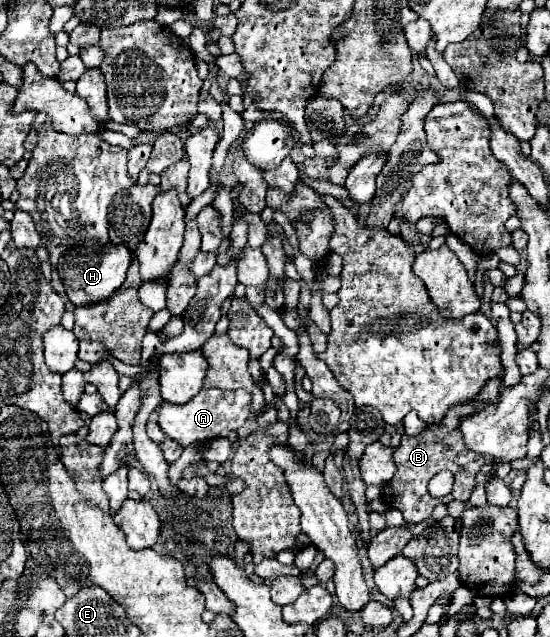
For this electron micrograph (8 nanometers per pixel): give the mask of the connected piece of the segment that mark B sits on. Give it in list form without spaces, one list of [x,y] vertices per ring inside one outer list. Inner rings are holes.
[[[496,376],[494,380],[486,382],[486,386],[478,392],[478,396],[472,402],[458,404],[456,408],[450,408],[448,416],[440,424],[428,424],[426,430],[418,436],[402,436],[400,446],[394,450],[394,462],[396,462],[398,470],[396,470],[394,478],[388,484],[384,484],[382,496],[390,508],[398,508],[404,514],[406,524],[418,524],[418,522],[430,518],[438,504],[448,504],[450,500],[466,502],[470,498],[470,494],[476,486],[476,474],[480,472],[480,468],[484,464],[492,462],[492,458],[478,456],[476,452],[466,448],[462,432],[460,432],[460,422],[462,422],[462,418],[476,414],[480,404],[496,404],[498,394],[500,394],[500,386],[502,386],[502,376]],[[440,470],[450,470],[454,474],[456,482],[454,482],[454,488],[448,496],[432,498],[428,494],[428,482]]]

